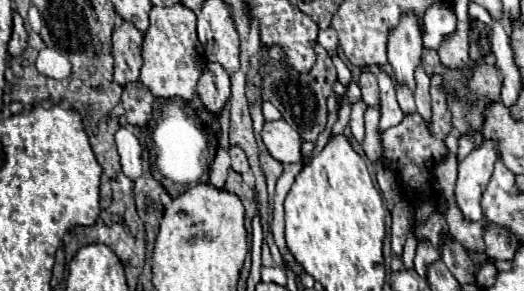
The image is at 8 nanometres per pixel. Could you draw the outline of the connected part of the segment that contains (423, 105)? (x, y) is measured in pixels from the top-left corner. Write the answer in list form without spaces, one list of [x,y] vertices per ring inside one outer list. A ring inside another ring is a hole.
[[[422,66],[416,70],[416,92],[414,92],[414,98],[416,98],[418,114],[428,124],[430,118],[432,118],[432,110],[430,110],[430,78],[426,76]]]

